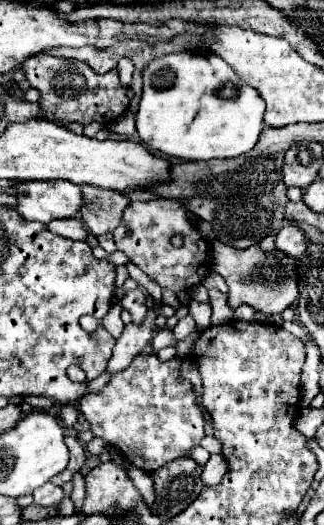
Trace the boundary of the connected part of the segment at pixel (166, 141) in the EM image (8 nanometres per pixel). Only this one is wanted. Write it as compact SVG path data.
M183 51L153 59L143 69L143 95L137 111L137 133L151 149L185 161L231 159L251 151L265 129L265 103L247 83L237 79L237 73L217 55L209 51Z

